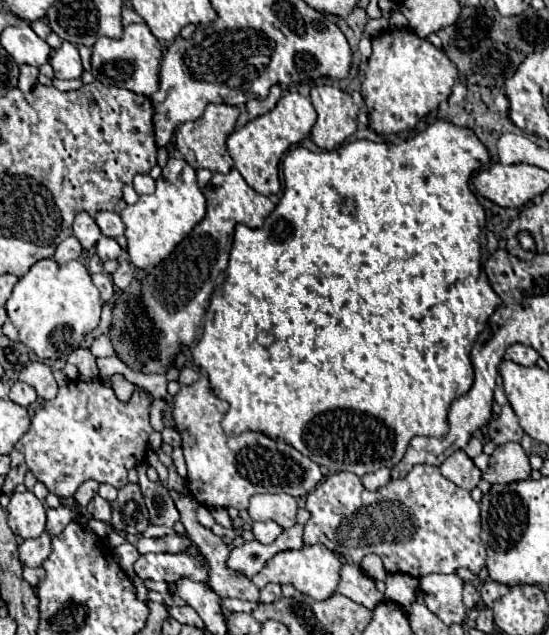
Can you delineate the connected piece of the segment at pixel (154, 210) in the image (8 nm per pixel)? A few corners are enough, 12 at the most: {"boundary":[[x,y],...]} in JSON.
{"boundary":[[169,158],[121,212],[129,258],[155,268],[205,216],[195,170]]}

